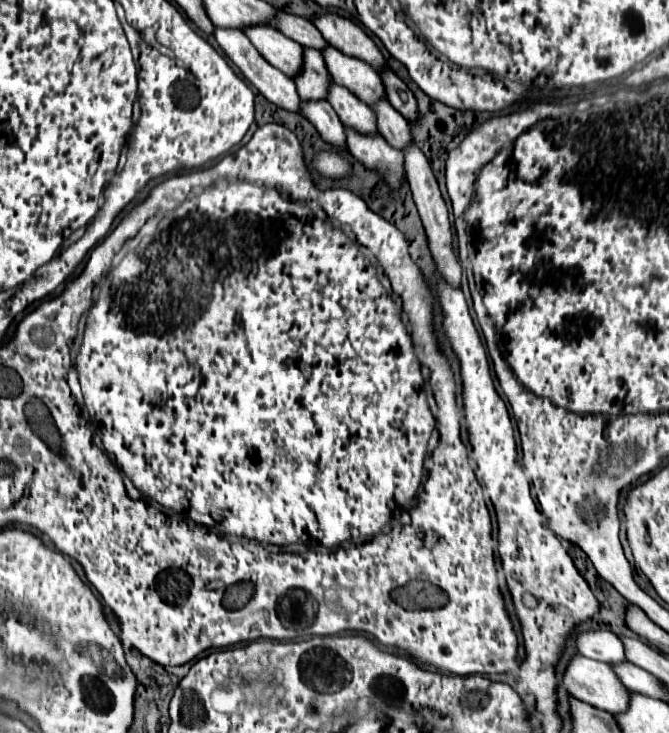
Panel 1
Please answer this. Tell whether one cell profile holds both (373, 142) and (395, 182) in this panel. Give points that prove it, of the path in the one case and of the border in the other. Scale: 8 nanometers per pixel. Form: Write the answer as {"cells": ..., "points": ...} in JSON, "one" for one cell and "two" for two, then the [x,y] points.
{"cells":"one","points":[[393,159]]}

